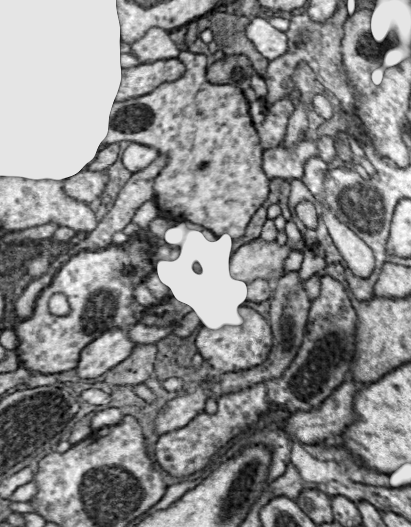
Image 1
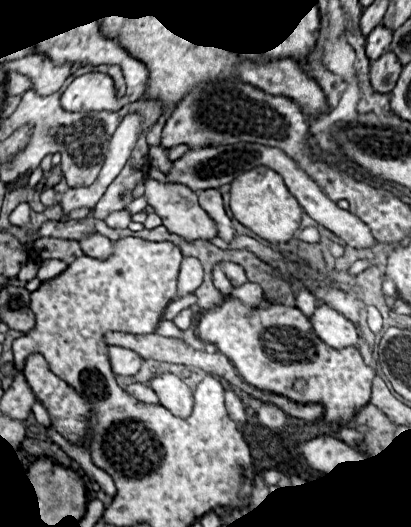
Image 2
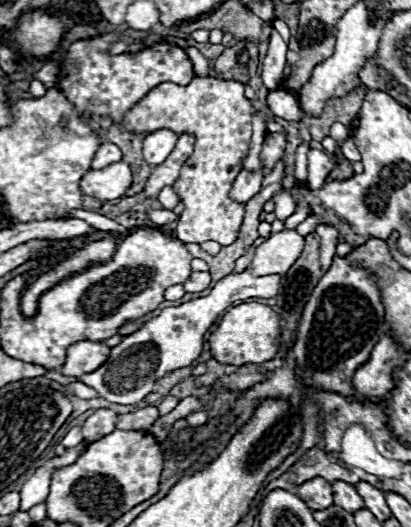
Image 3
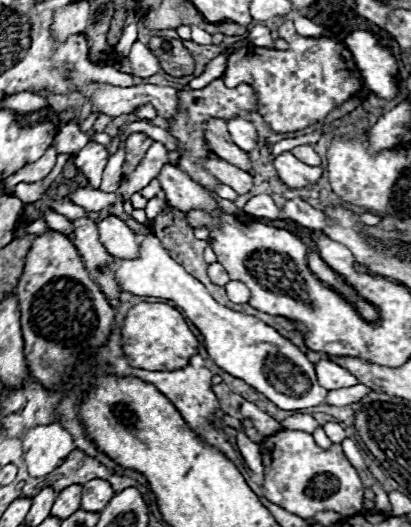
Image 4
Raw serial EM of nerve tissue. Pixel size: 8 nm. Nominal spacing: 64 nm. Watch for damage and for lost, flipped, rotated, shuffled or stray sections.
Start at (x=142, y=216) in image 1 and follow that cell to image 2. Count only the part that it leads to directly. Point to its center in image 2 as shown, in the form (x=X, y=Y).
(x=166, y=327)

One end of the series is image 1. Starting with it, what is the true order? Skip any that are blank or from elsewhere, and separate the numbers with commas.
1, 2, 3, 4

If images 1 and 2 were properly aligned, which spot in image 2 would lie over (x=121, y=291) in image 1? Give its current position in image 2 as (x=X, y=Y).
(x=265, y=329)

